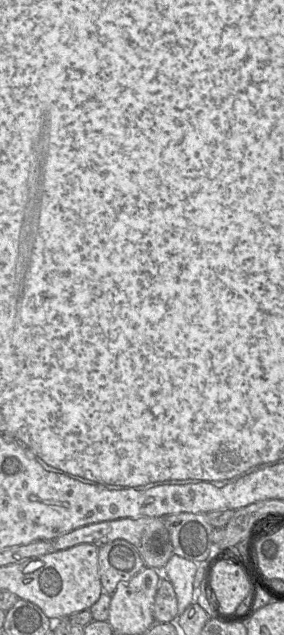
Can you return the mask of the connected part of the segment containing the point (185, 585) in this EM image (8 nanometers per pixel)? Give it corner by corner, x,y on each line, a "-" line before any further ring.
173,554
162,569
163,576
169,579
174,587
178,615
195,600
193,582
198,568
197,563

